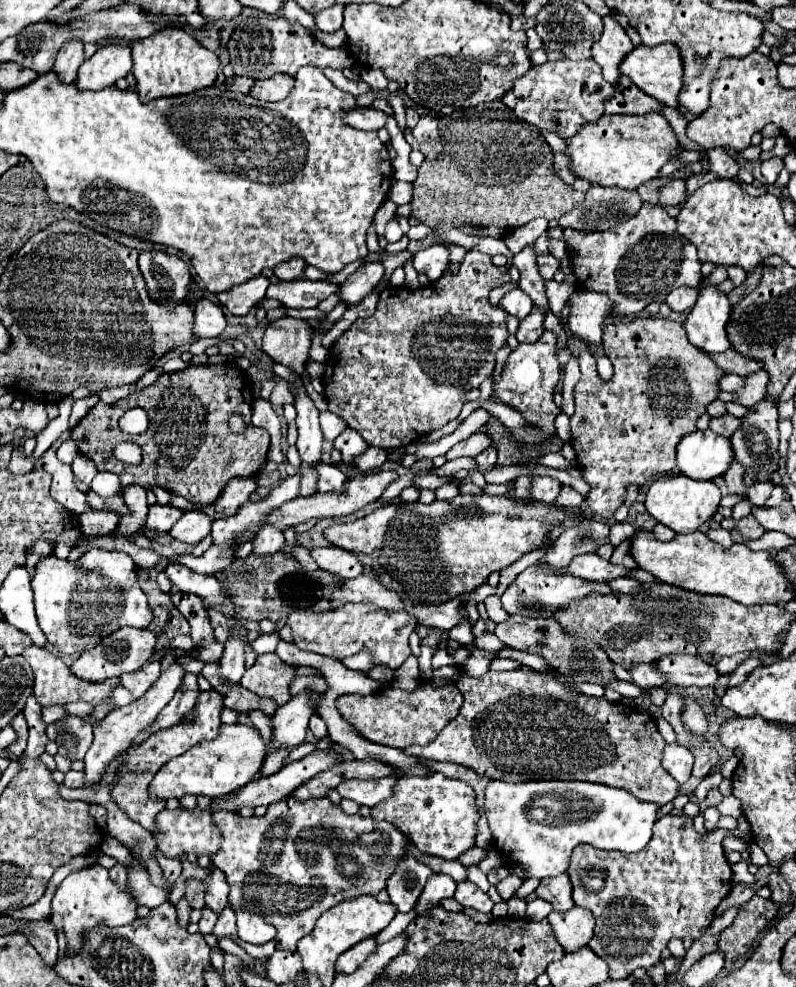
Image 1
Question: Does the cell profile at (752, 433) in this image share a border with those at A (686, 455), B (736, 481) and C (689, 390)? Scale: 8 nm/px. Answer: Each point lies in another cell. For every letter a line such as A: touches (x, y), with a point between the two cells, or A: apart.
A: touches (733, 449)
B: touches (741, 465)
C: apart

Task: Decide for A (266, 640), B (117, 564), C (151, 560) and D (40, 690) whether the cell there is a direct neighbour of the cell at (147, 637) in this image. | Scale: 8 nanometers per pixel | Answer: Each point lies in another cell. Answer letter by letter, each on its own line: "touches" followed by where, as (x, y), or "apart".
A: apart
B: touches (112, 633)
C: apart
D: touches (90, 681)

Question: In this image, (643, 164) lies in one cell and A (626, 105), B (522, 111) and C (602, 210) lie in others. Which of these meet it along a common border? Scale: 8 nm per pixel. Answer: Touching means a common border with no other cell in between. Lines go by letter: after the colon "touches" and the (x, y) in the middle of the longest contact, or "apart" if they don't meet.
A: touches (631, 114)
B: touches (586, 125)
C: touches (613, 186)

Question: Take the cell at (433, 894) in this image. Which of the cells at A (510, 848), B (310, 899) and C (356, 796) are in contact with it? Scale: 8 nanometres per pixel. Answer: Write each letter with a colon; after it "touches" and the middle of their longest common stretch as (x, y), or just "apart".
A: apart
B: touches (447, 875)
C: apart

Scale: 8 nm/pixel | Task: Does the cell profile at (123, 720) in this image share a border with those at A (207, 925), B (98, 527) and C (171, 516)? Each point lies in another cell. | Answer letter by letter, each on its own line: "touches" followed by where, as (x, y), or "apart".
A: apart
B: apart
C: apart

